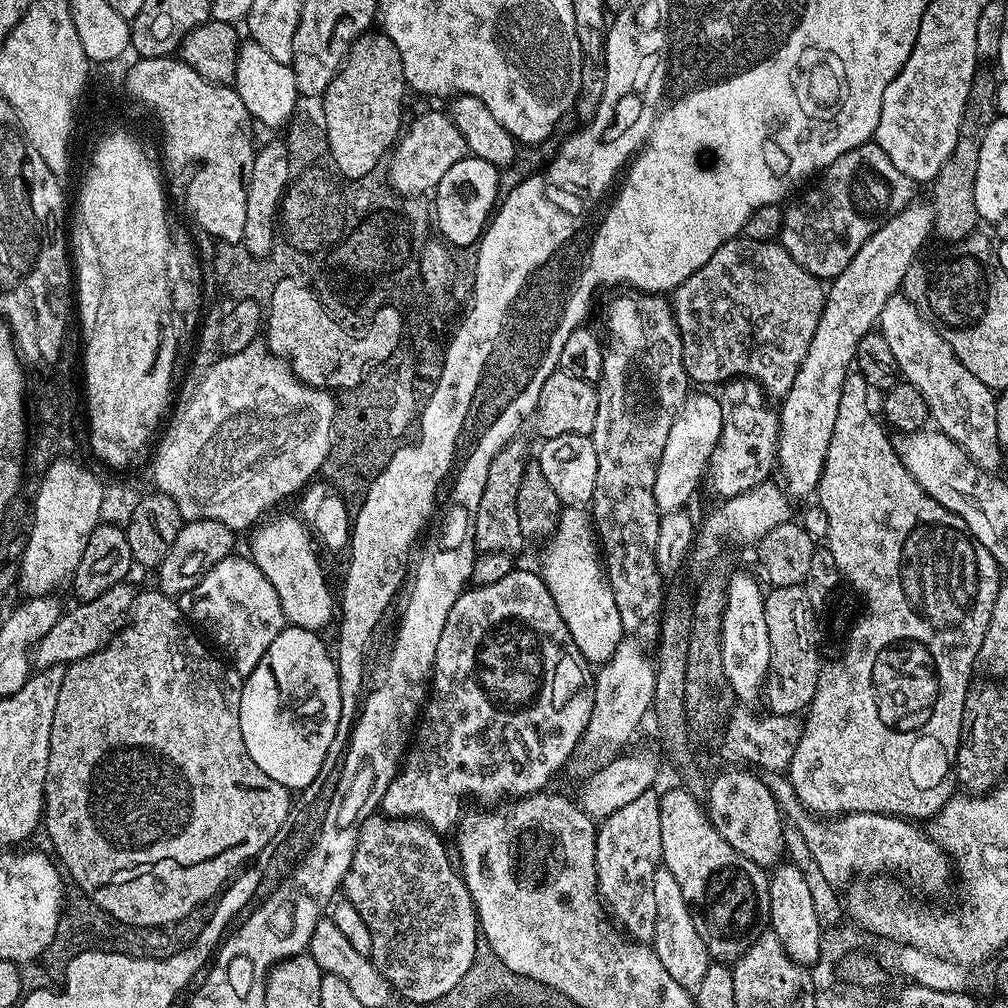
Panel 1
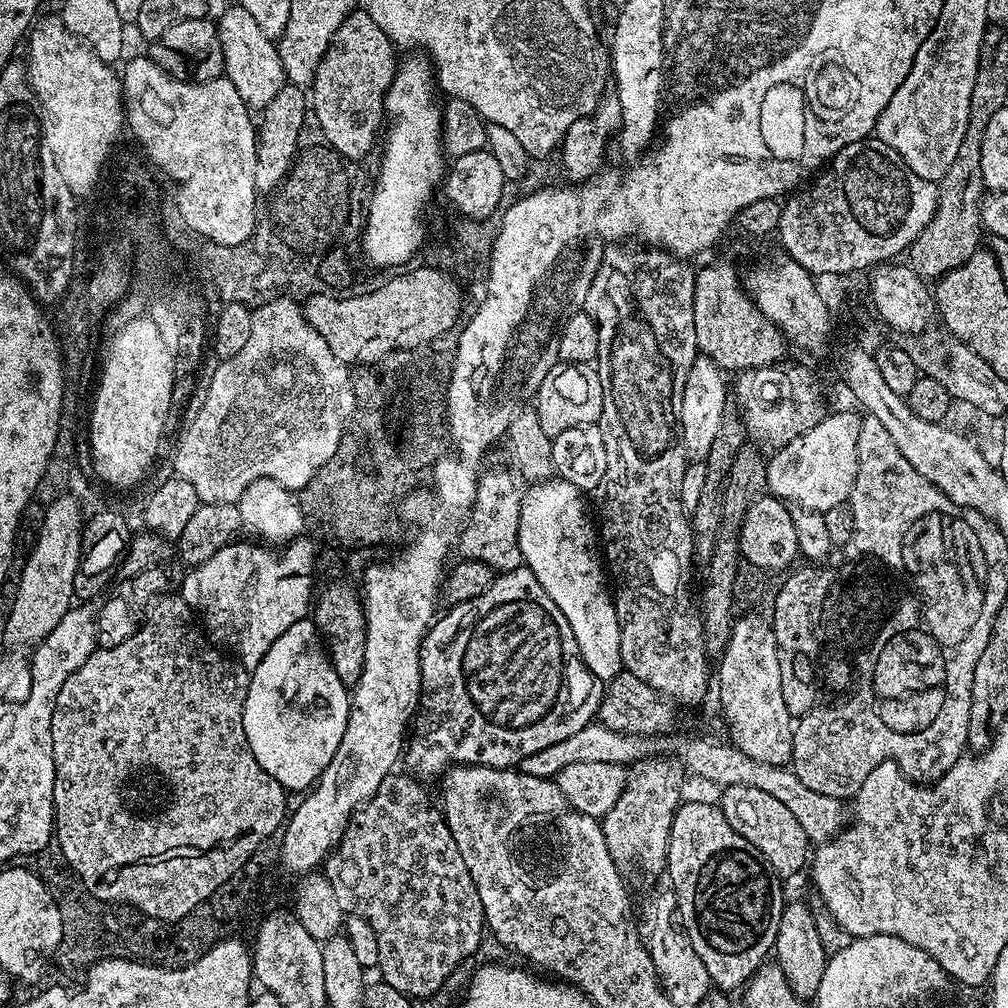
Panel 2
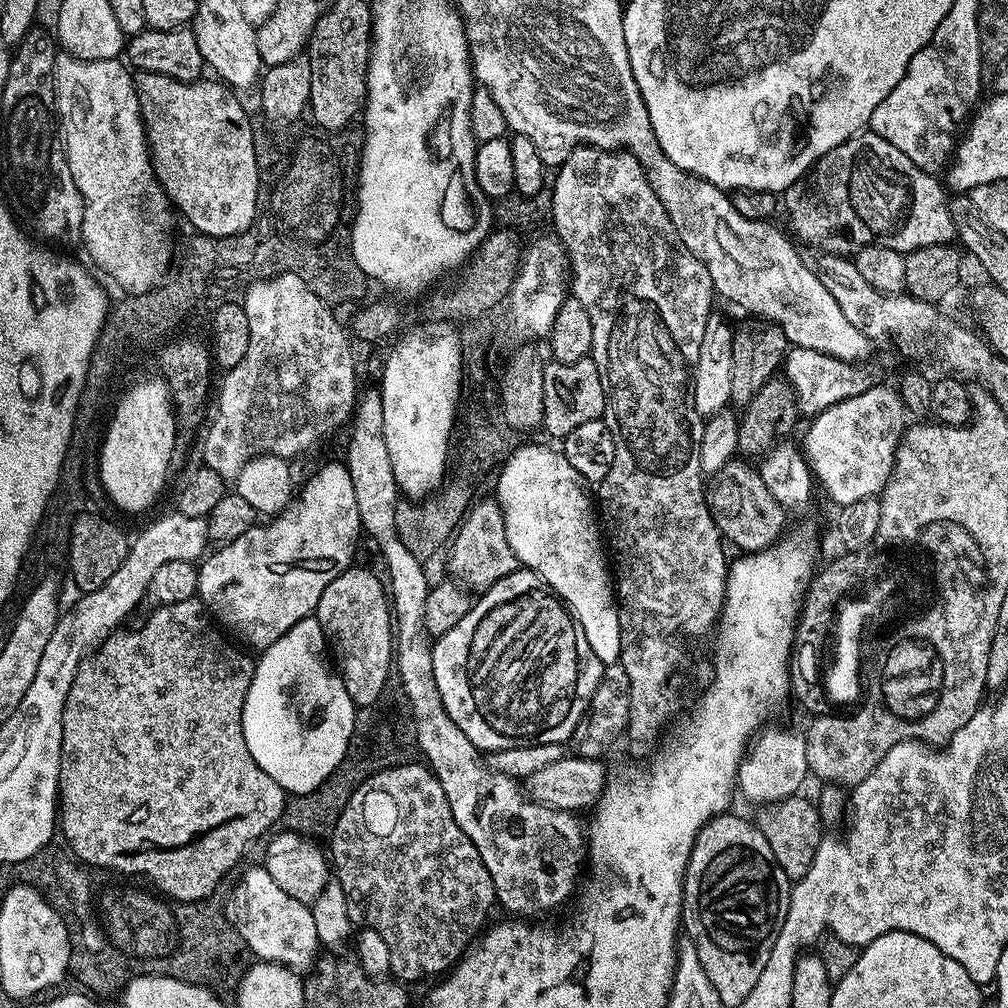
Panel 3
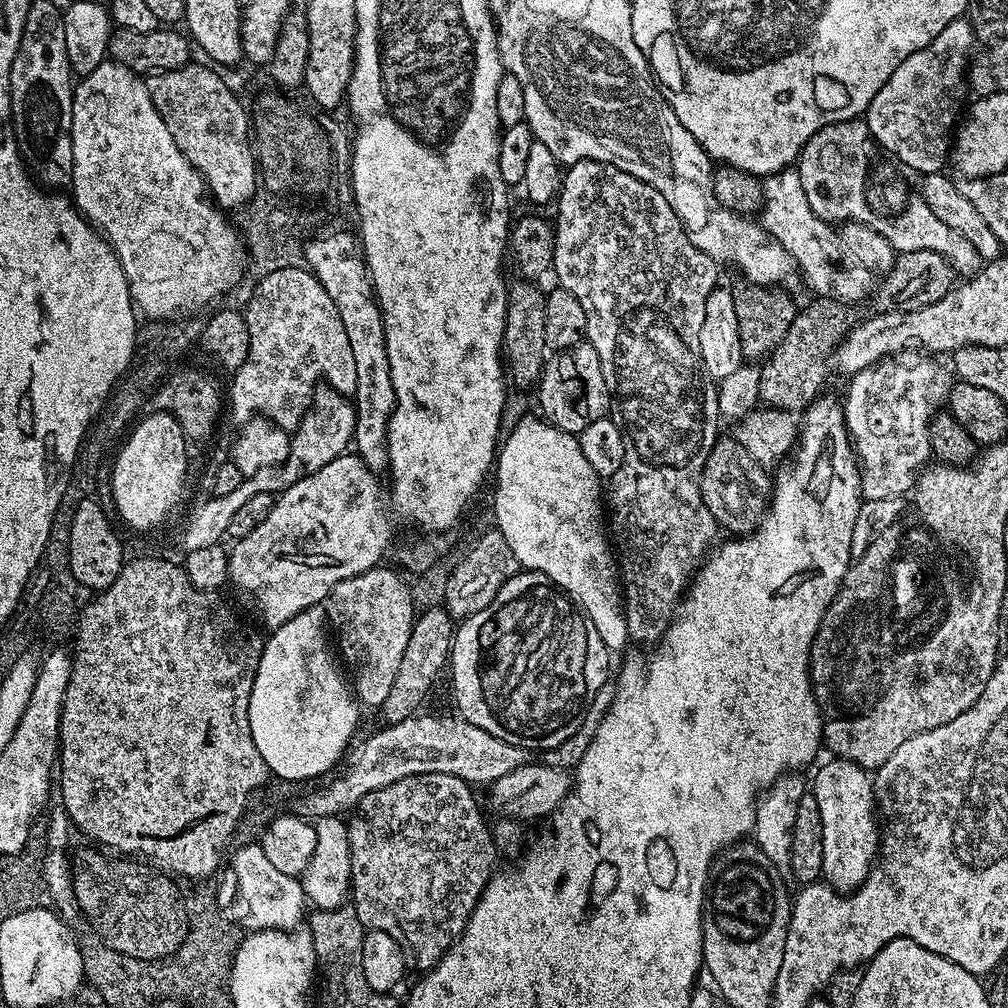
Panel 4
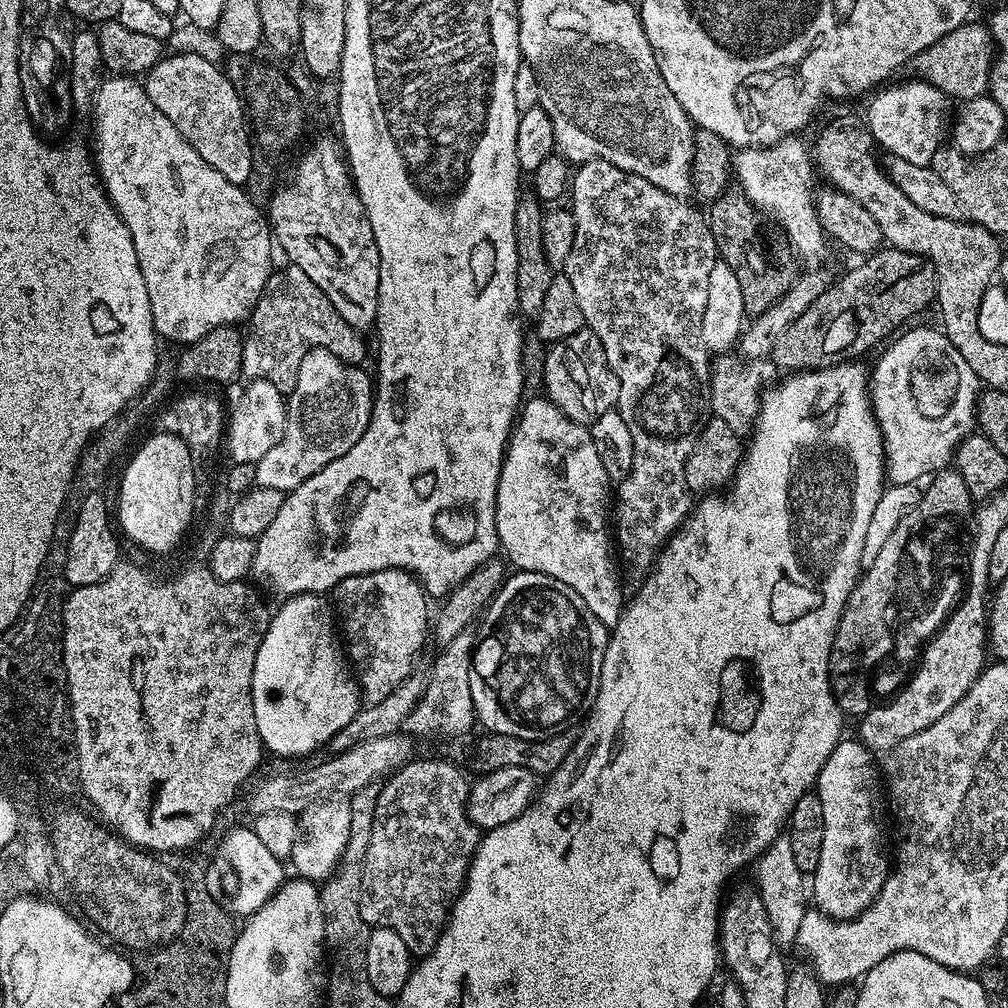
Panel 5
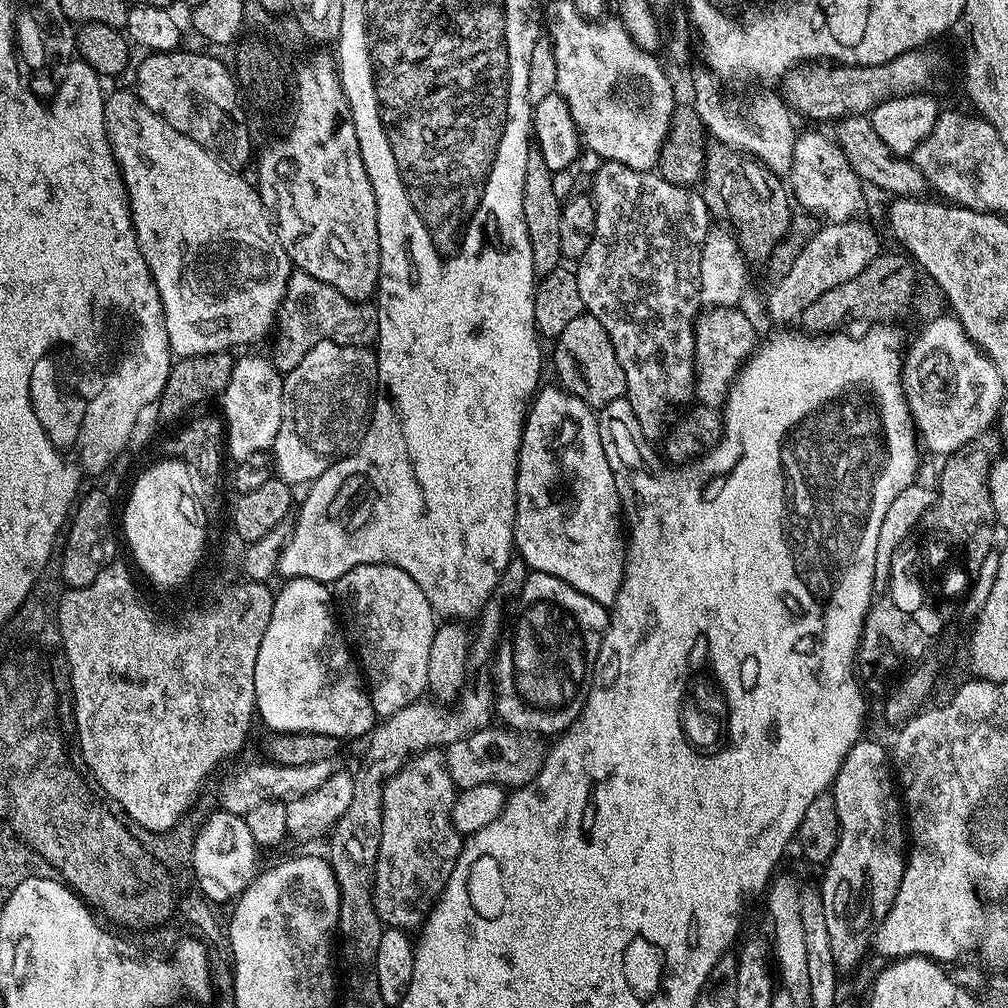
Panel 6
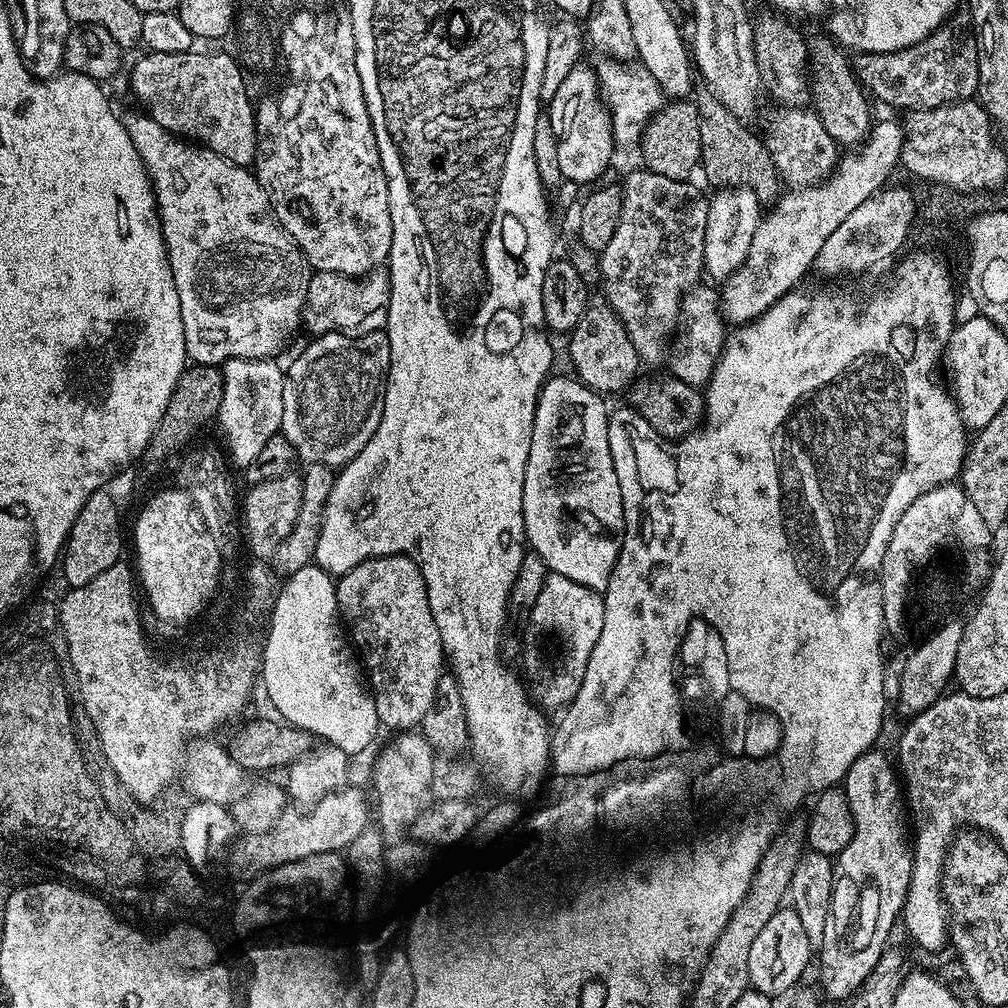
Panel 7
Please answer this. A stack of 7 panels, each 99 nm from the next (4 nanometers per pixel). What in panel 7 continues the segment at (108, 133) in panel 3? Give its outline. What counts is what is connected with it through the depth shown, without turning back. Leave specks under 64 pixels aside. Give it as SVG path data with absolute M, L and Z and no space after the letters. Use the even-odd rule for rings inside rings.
M140 110L135 111L123 113L124 129L126 134L130 134L130 142L134 144L134 150L138 150L144 168L148 172L148 179L152 181L152 194L156 197L156 211L160 213L164 246L168 250L168 265L172 268L174 286L178 290L178 302L182 306L182 330L188 351L187 359L197 364L220 366L225 360L267 360L279 357L278 336L292 336L296 332L296 327L301 327L302 324L304 300L308 296L307 283L310 279L309 273L304 273L310 268L308 260L280 227L272 206L268 202L268 192L248 168L240 168L226 158L222 158L217 152L212 152L208 148L197 146L187 139L167 132L162 126L158 126L158 122L154 122L152 116ZM295 276L300 284L292 284Z

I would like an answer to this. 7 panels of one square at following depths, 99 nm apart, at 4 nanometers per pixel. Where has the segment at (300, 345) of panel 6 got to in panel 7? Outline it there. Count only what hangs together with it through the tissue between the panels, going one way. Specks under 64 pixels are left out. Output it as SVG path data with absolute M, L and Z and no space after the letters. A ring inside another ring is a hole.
M383 267L372 269L363 278L350 276L336 276L333 272L316 272L309 279L308 296L304 300L304 315L302 317L305 325L309 324L316 330L327 330L329 332L342 332L352 334L359 329L361 333L381 331L388 323L388 303L390 302L390 282L387 271Z

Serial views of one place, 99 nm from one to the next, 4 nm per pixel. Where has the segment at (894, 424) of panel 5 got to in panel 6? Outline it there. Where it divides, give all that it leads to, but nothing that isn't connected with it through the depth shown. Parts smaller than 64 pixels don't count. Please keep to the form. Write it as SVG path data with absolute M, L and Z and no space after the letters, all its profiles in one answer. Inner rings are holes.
M951 314L932 320L920 332L902 360L900 382L904 386L904 398L908 401L908 415L914 421L918 440L939 458L947 458L966 446L971 440L979 440L988 427L997 423L1000 403L1006 398L1006 385L989 360L964 332L964 327Z

